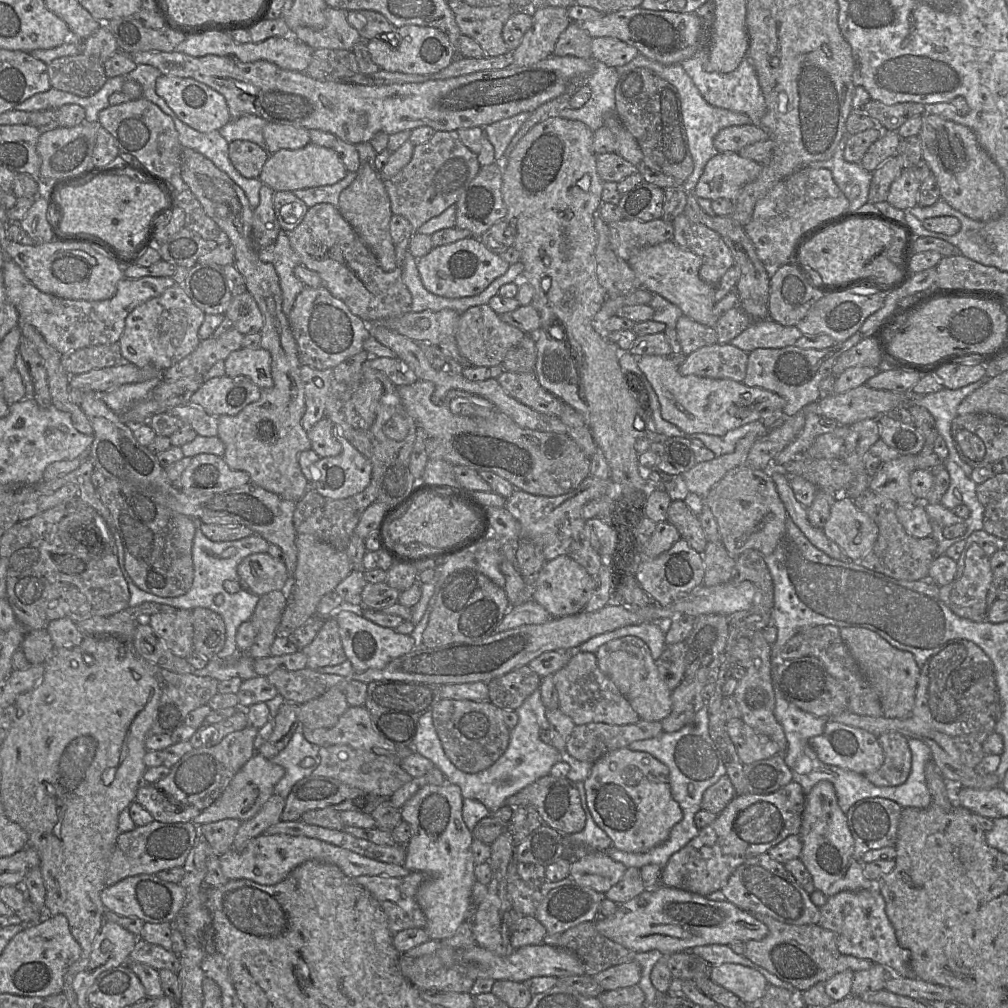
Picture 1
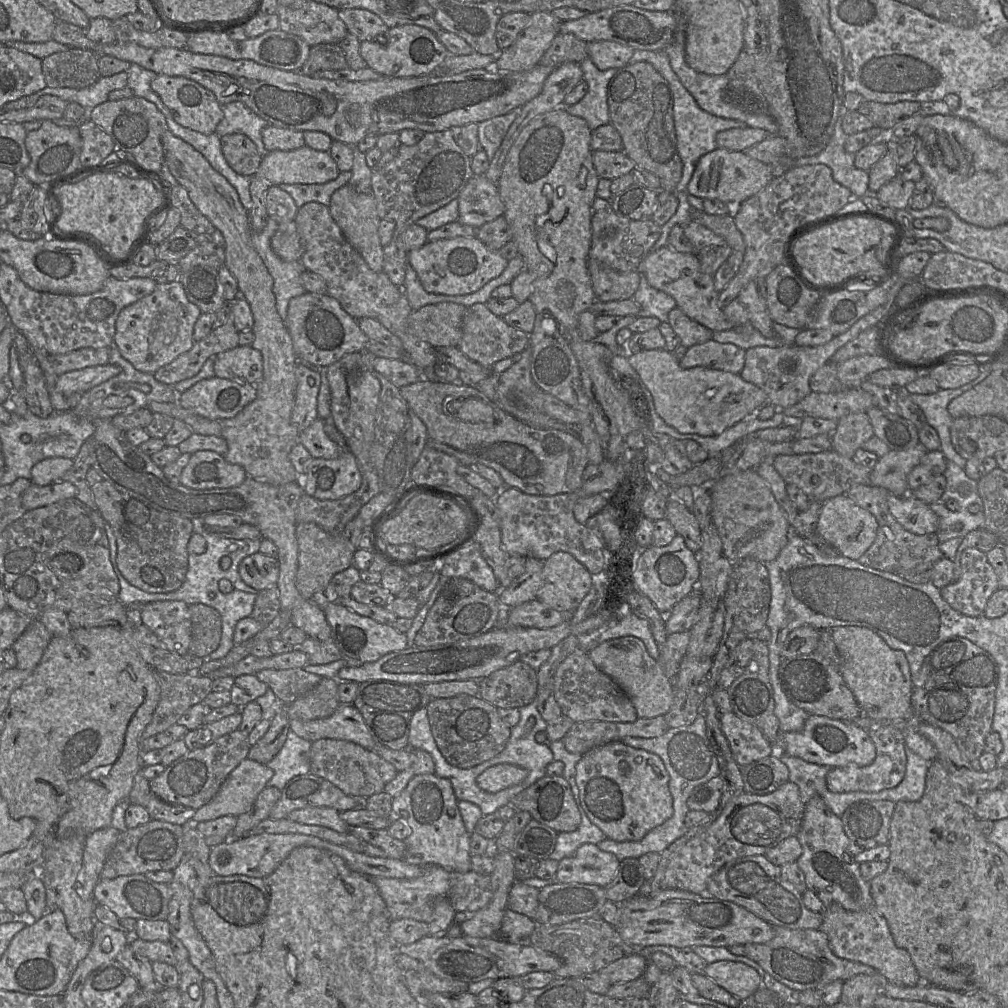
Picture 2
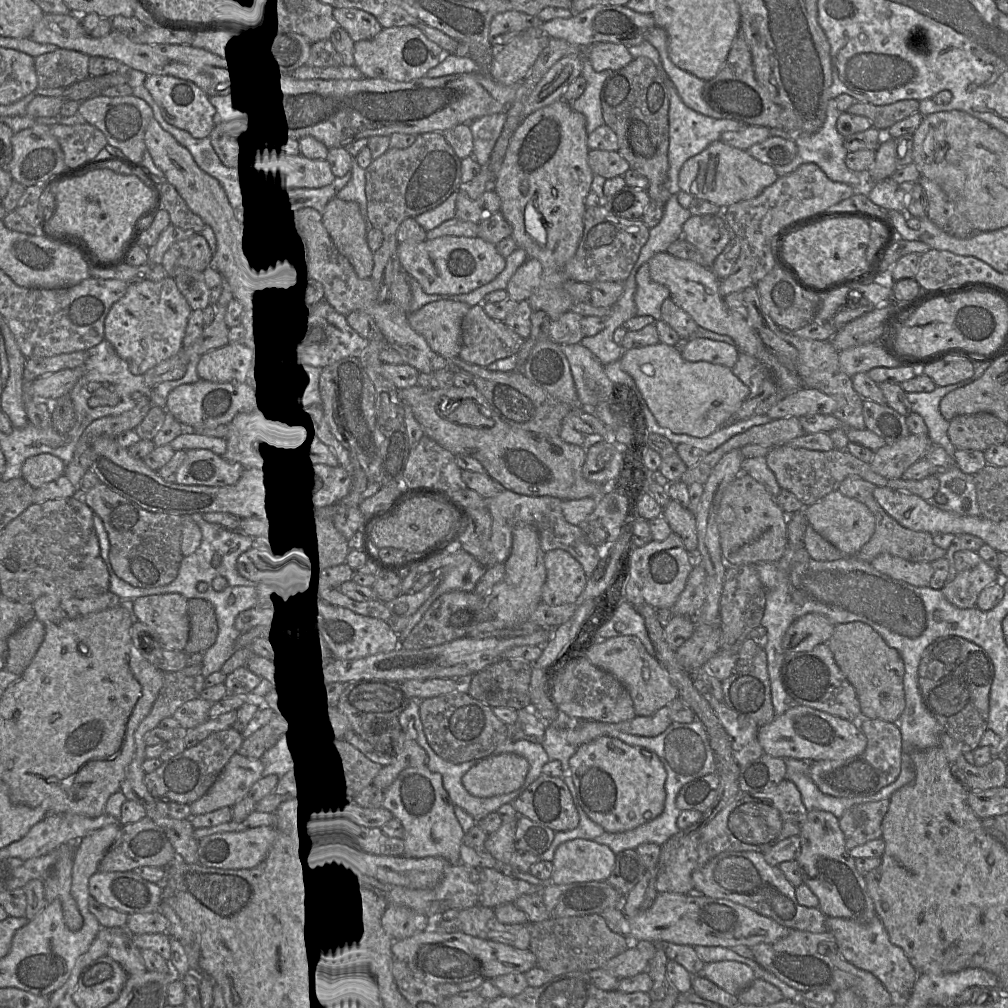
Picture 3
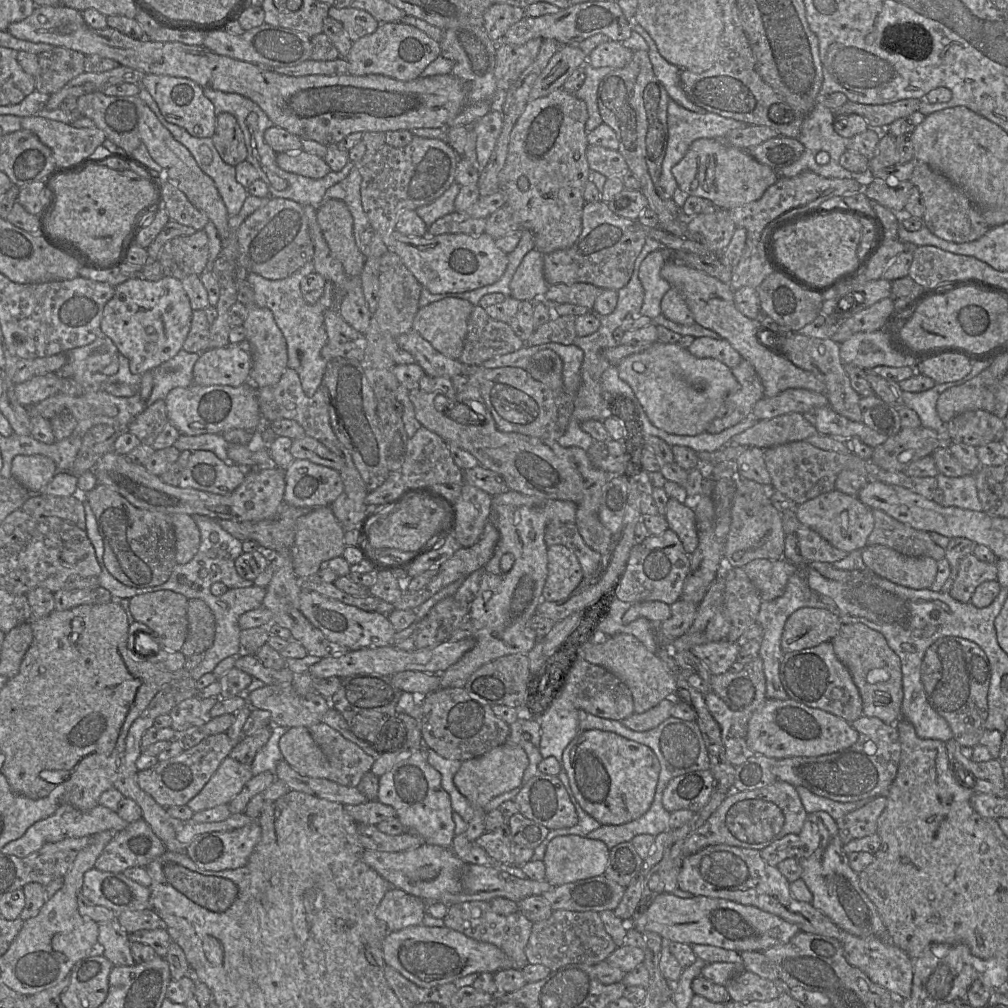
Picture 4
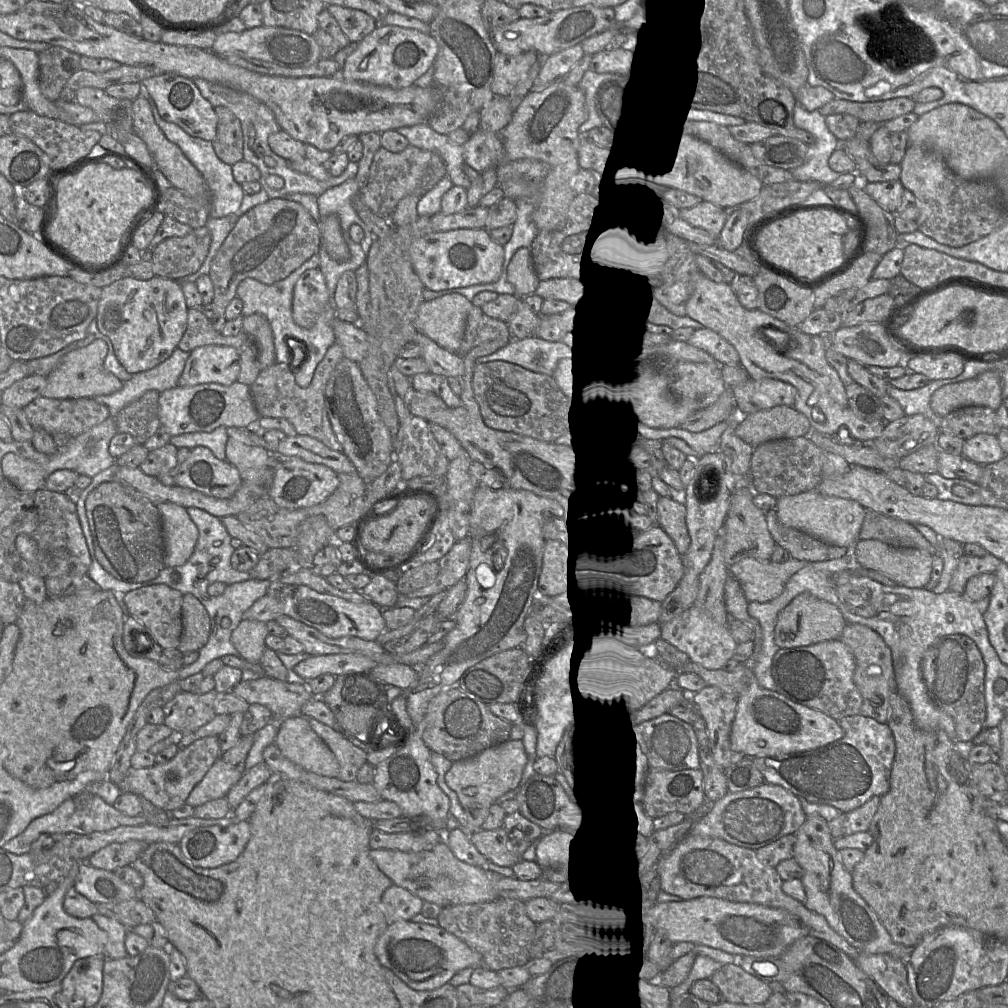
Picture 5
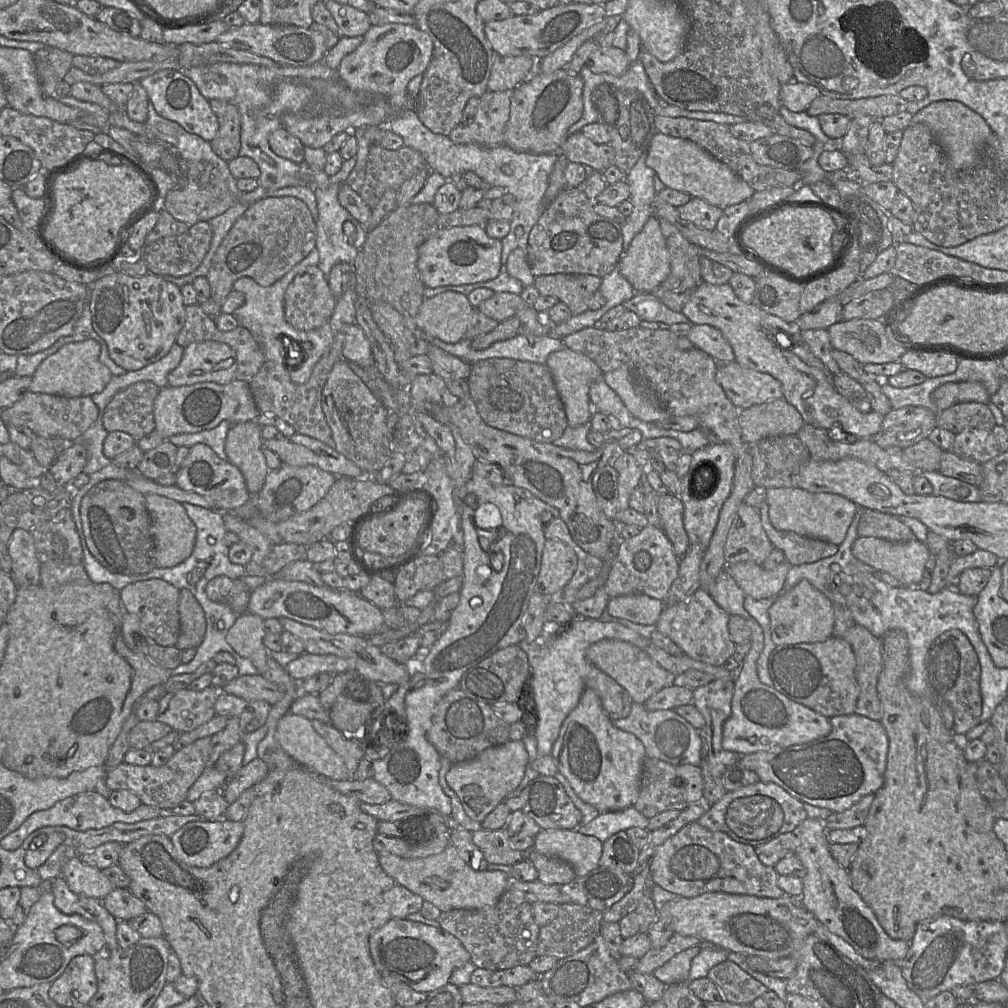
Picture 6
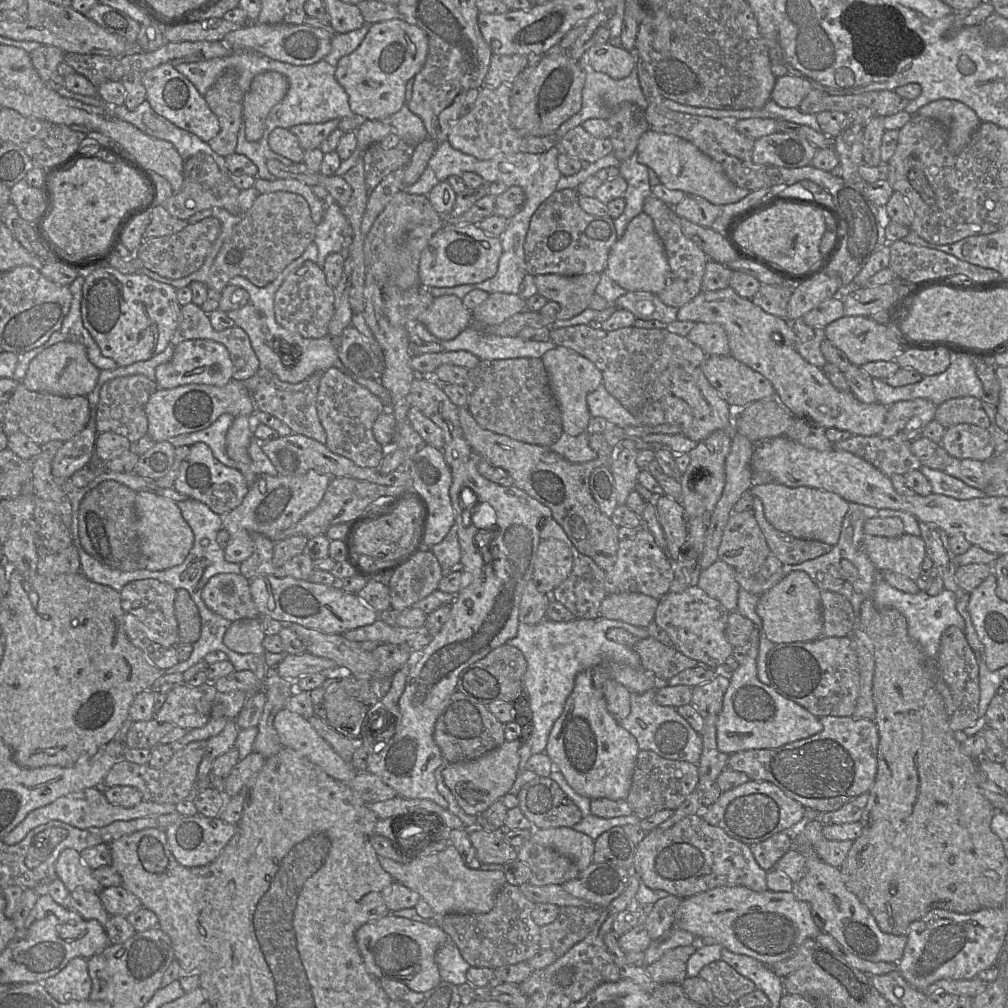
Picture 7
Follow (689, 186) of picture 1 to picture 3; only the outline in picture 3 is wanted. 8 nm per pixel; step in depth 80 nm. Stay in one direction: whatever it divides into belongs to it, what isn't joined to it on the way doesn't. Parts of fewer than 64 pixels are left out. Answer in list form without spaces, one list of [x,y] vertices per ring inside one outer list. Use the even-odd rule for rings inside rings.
[[[644,40],[638,45],[628,47],[633,58],[640,56],[645,56],[651,59],[660,75],[666,84],[669,90],[669,149],[668,149],[668,162],[669,162],[669,192],[671,195],[677,194],[681,189],[678,184],[678,175],[679,171],[686,160],[702,152],[708,145],[713,141],[719,140],[721,135],[727,131],[738,131],[746,128],[748,126],[742,121],[727,119],[727,118],[713,118],[706,116],[704,114],[698,113],[682,101],[679,96],[674,84],[667,76],[660,60],[659,53],[657,49],[649,43],[647,40]]]

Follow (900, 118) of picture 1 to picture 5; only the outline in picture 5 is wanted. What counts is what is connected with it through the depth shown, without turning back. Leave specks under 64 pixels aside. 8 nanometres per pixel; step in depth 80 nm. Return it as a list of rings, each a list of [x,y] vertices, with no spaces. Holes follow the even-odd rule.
[[[897,97],[876,102],[854,102],[834,99],[823,105],[818,111],[823,116],[849,114],[861,122],[883,124],[901,115],[913,112],[916,102],[911,97]]]

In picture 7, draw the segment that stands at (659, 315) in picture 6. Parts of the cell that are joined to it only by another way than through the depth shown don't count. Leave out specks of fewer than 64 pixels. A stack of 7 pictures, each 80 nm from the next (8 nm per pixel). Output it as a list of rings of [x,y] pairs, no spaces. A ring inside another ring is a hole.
[[[627,292],[615,304],[620,309],[630,311],[636,319],[658,320],[666,324],[677,320],[678,309],[664,304],[650,292]]]

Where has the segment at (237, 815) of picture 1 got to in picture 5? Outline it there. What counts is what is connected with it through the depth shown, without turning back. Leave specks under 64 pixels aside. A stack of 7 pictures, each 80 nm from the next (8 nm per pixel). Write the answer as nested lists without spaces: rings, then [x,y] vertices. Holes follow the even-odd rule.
[[[220,758],[193,788],[186,803],[195,808],[211,800],[226,798],[230,789],[241,779],[242,775],[243,772]]]

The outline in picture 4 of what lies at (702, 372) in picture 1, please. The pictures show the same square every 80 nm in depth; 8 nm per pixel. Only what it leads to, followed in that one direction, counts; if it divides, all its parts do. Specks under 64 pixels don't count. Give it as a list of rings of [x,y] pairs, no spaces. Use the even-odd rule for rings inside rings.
[[[697,337],[687,349],[697,358],[717,359],[729,368],[737,366],[742,359],[732,345],[722,338]]]

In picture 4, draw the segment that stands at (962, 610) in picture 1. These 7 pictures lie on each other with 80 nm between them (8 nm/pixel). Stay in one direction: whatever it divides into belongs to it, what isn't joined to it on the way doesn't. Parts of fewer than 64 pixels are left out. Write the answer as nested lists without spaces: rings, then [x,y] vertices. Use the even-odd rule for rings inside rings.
[[[973,553],[964,556],[949,594],[957,601],[968,603],[975,589],[985,581],[997,579],[996,563],[979,560]]]

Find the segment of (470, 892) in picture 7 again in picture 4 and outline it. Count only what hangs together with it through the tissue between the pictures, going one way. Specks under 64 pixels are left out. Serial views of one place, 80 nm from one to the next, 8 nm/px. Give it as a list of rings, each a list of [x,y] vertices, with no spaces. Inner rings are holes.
[[[423,844],[417,849],[403,852],[382,852],[365,850],[363,861],[387,880],[392,887],[419,897],[426,902],[438,902],[445,894],[461,891],[460,877],[467,865],[450,848],[439,845]]]

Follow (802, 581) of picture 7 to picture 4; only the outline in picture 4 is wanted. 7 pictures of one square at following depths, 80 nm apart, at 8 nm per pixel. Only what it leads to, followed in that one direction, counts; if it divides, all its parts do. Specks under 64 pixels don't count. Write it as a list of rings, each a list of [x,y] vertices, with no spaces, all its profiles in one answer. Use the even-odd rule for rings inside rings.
[[[799,608],[785,622],[781,637],[782,651],[799,651],[831,641],[841,626],[839,617],[827,609]]]

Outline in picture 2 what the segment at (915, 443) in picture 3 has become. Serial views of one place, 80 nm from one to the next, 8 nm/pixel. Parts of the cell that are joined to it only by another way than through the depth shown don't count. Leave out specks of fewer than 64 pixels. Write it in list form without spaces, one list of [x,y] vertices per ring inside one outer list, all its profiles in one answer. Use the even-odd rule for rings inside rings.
[[[921,443],[908,450],[890,450],[871,469],[870,485],[885,488],[895,496],[909,495],[908,474],[927,451]]]

